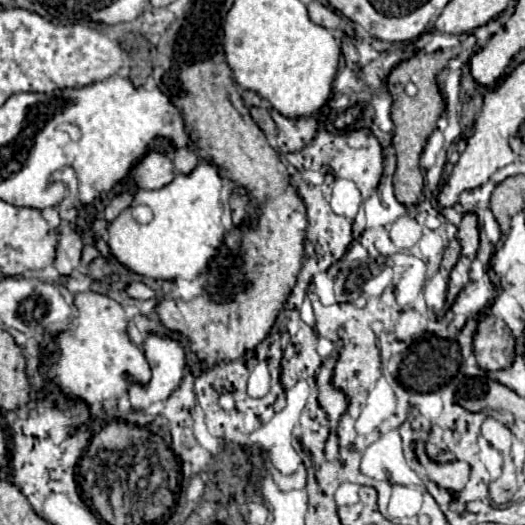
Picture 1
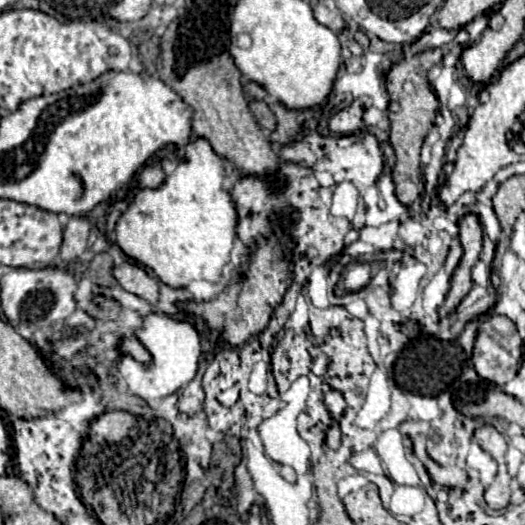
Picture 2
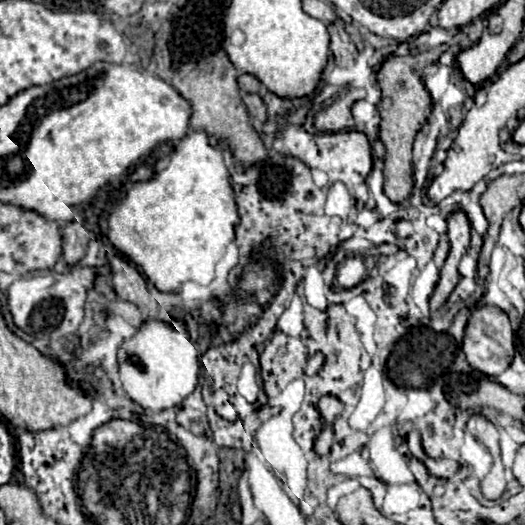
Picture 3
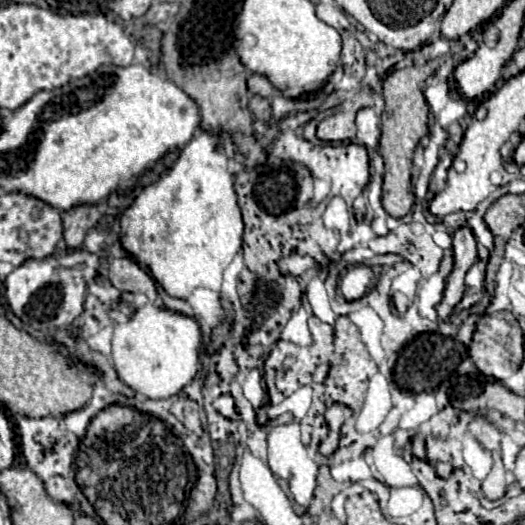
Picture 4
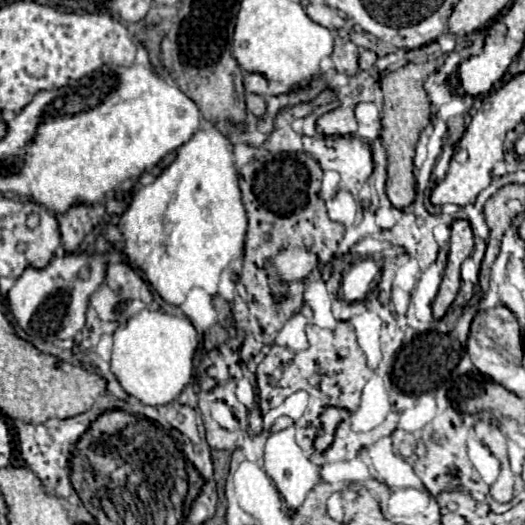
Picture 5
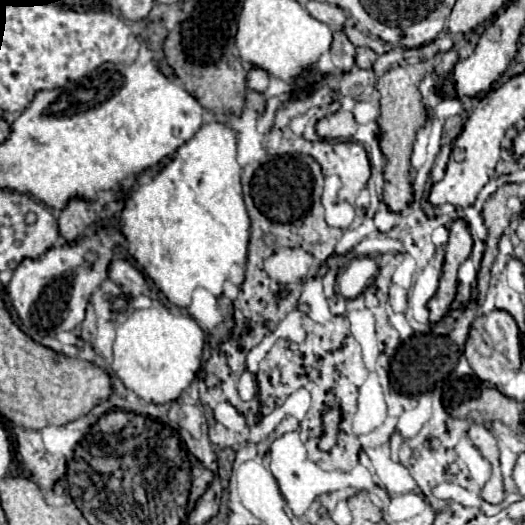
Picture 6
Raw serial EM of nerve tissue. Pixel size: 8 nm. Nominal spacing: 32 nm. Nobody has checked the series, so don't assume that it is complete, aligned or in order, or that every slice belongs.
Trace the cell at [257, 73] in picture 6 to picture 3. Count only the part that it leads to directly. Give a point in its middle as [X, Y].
[250, 83]

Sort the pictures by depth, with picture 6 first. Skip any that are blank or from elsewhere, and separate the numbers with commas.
6, 5, 4, 3, 2, 1

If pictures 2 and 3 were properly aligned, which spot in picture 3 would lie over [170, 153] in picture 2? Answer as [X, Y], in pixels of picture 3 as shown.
[166, 147]

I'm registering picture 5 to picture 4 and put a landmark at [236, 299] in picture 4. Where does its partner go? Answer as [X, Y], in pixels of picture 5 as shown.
[231, 300]

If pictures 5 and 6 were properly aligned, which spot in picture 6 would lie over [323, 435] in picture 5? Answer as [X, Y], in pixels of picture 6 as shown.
[327, 437]

